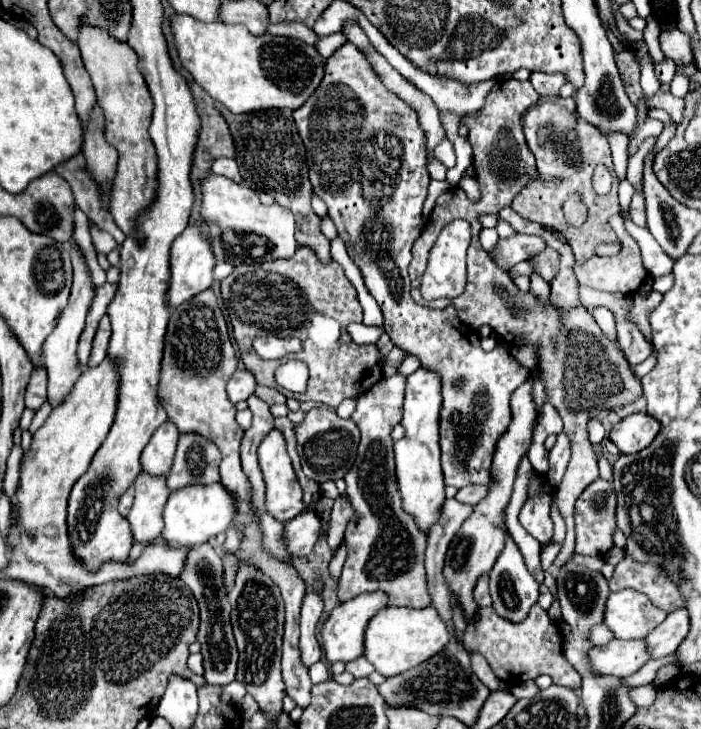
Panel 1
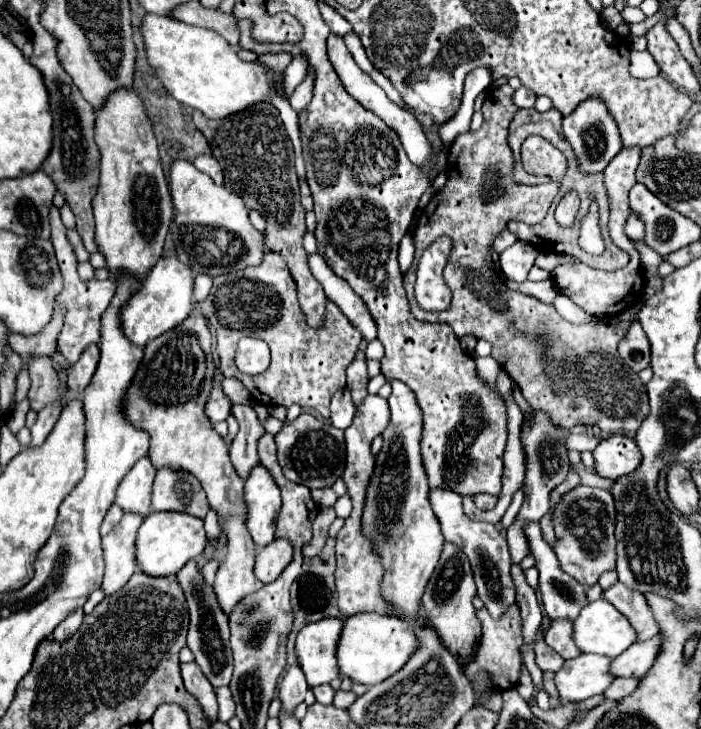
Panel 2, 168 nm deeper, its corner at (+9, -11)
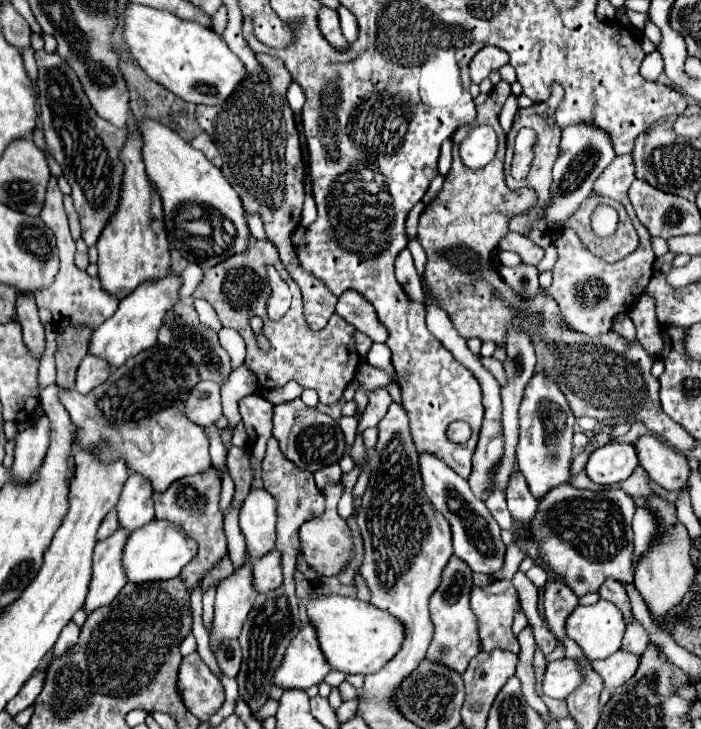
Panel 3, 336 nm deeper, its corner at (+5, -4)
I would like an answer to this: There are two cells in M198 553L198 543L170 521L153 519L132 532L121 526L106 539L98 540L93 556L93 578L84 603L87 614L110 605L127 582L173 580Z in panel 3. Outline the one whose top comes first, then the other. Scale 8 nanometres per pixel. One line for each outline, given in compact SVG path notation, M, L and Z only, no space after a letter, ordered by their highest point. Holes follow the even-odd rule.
M153 519L140 529L134 529L125 544L123 566L128 582L144 583L146 581L173 580L180 576L183 568L192 561L198 553L198 543L181 528L173 526L170 521Z
M120 526L112 535L96 543L93 578L84 603L87 614L104 605L110 605L110 601L113 601L128 582L122 553L129 535L129 530Z

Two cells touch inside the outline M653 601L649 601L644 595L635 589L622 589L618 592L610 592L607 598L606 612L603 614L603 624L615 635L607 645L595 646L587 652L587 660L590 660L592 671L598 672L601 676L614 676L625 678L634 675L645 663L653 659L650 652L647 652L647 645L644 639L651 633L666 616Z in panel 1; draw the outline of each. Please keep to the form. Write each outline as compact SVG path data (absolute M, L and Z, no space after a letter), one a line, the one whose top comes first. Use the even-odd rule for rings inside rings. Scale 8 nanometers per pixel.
M635 589L610 592L607 598L603 624L615 638L622 640L645 639L666 616L653 601Z
M612 639L607 645L595 646L587 652L592 671L601 676L625 678L634 675L645 663L653 659L647 652L644 639Z

